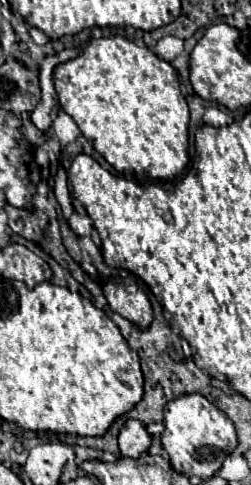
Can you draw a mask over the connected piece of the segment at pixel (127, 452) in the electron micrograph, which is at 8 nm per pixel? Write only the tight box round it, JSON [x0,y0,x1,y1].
[118,420,150,458]

